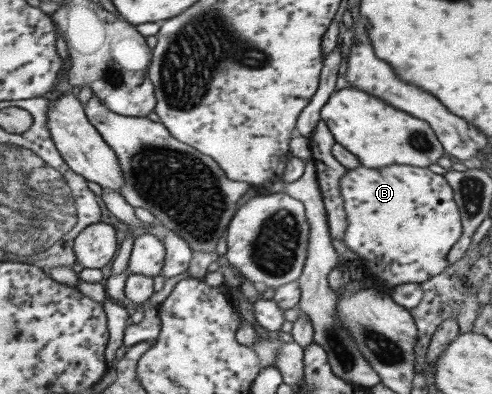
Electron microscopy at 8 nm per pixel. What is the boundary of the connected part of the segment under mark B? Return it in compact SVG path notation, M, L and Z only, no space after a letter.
M397 164L379 169L360 165L355 169L347 169L345 175L339 179L339 195L346 222L343 244L357 256L363 271L363 280L371 278L371 284L377 287L377 291L388 294L397 284L421 284L446 268L446 255L461 236L459 213L451 188L446 183L443 176L433 174L427 167Z

